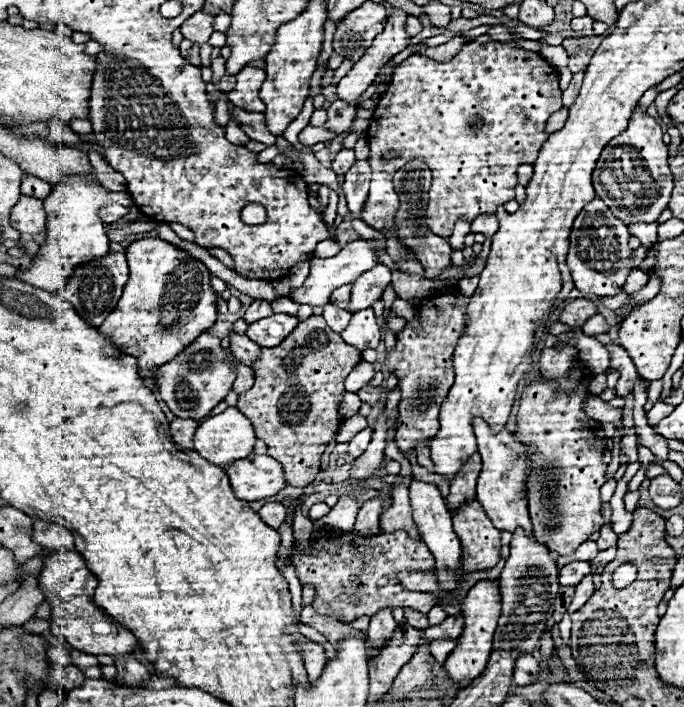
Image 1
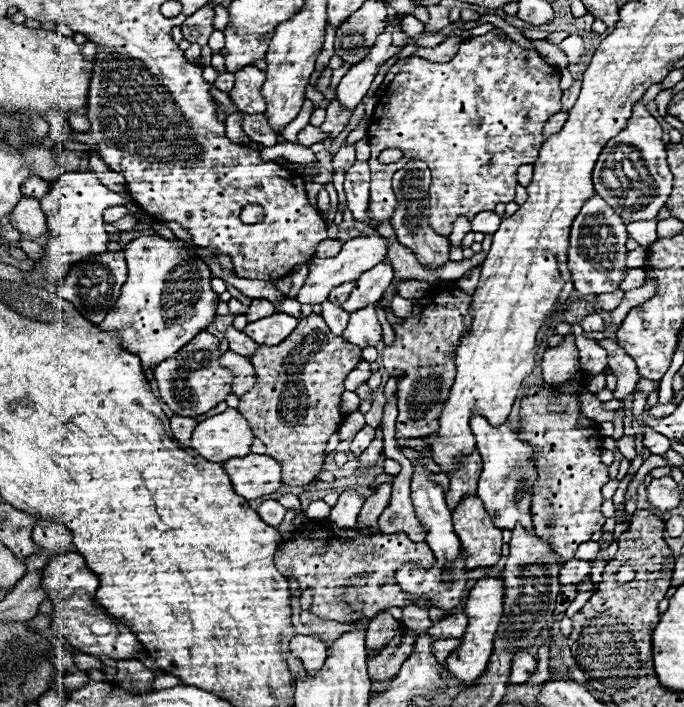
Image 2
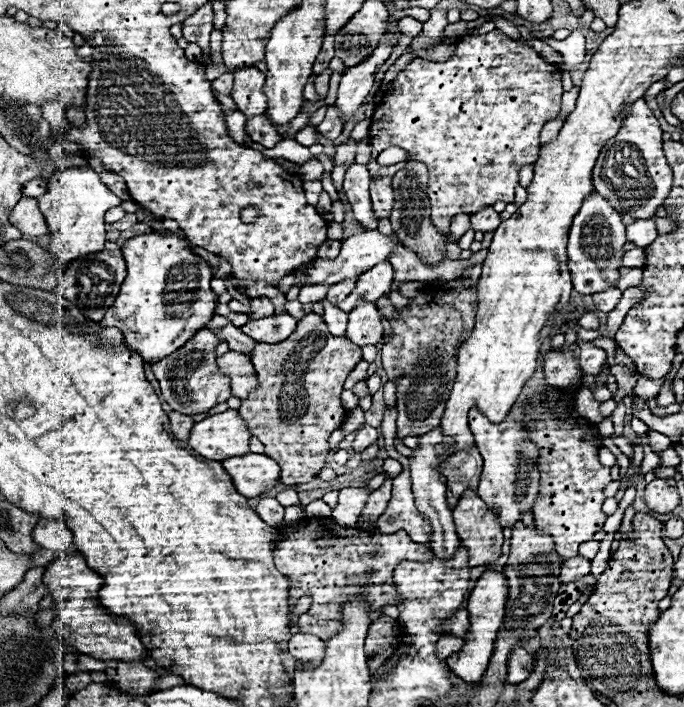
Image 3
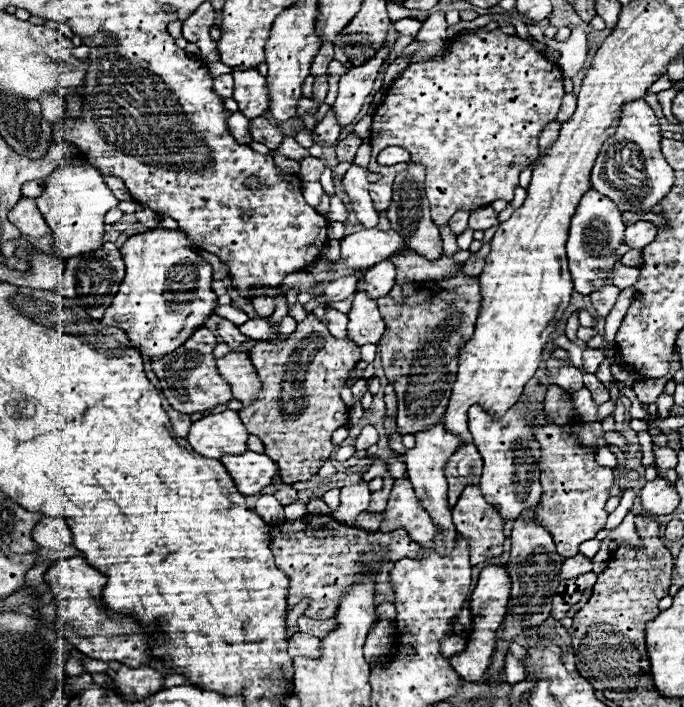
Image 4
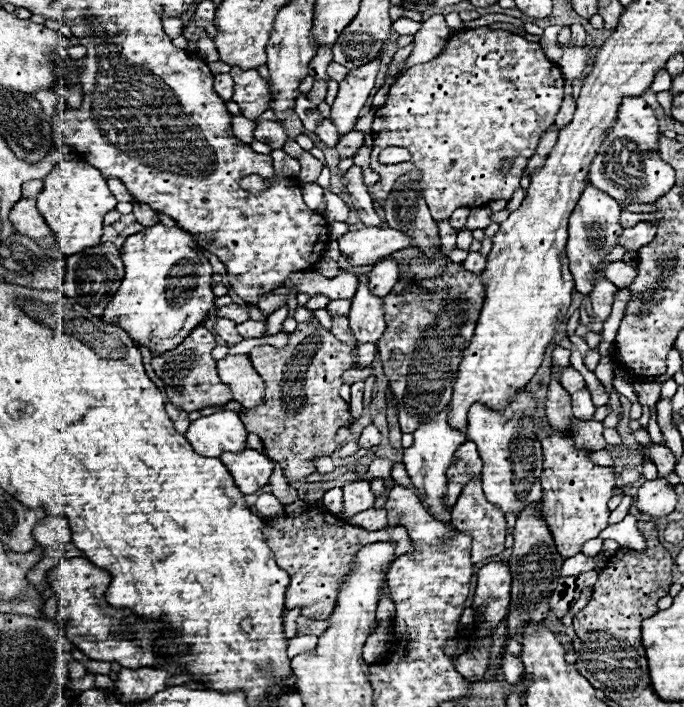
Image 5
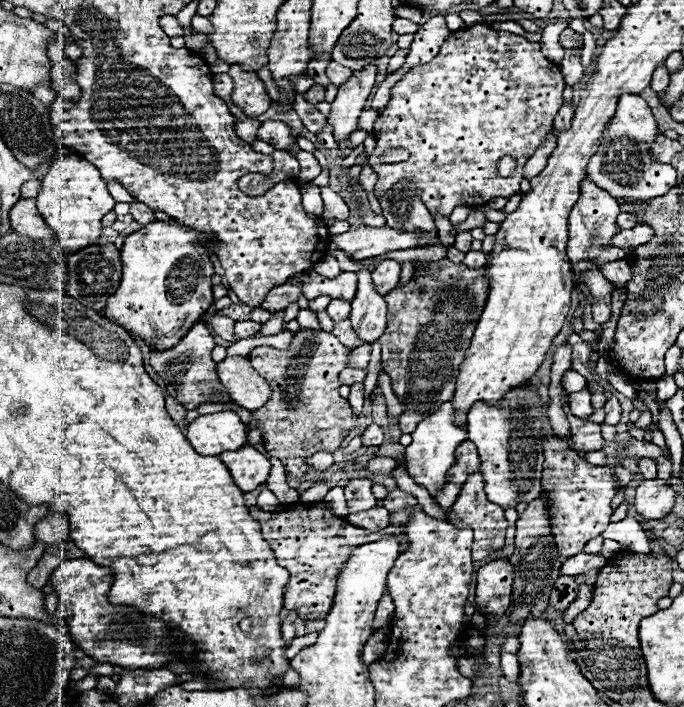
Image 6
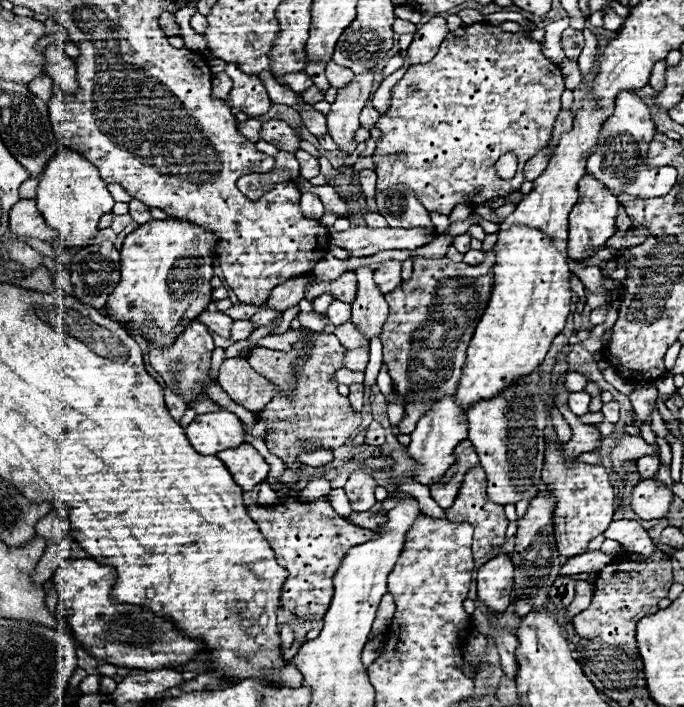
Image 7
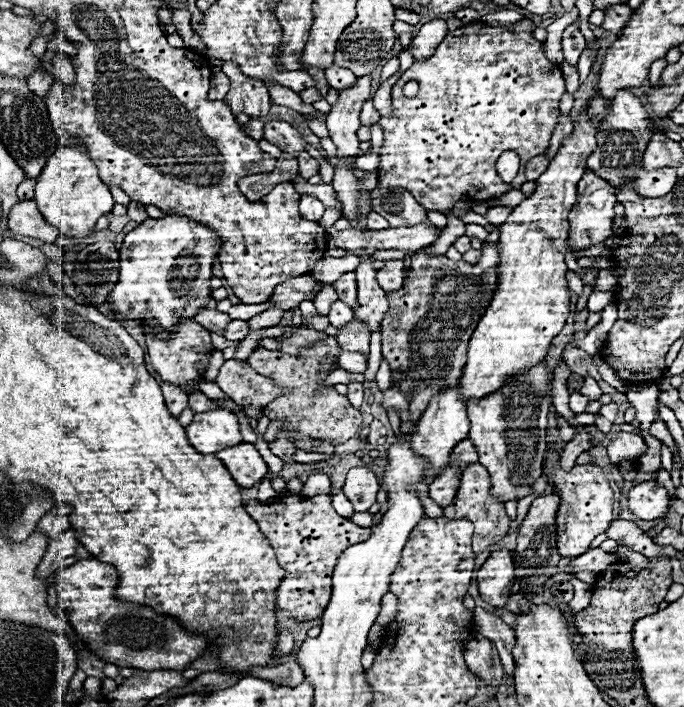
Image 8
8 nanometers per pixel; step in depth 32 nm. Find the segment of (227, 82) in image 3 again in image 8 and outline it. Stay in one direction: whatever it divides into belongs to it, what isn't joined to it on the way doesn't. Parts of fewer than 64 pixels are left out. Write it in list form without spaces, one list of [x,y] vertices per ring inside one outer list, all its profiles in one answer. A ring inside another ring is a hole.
[[[218,72],[210,78],[210,92],[208,92],[208,100],[224,100],[226,90],[230,88],[230,80],[226,78],[226,74]]]

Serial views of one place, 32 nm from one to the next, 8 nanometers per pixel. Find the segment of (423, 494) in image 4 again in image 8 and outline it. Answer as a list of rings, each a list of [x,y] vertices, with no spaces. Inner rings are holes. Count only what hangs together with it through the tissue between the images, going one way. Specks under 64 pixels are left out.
[[[462,376],[458,378],[456,386],[446,388],[440,394],[434,394],[430,398],[426,412],[422,414],[422,418],[418,422],[418,434],[414,434],[414,450],[418,450],[418,454],[426,454],[426,458],[430,458],[434,462],[434,466],[430,468],[430,474],[426,474],[426,480],[432,480],[432,478],[436,478],[436,474],[440,474],[440,468],[446,466],[446,462],[450,462],[450,450],[462,438],[466,438],[466,434],[470,430],[466,402],[460,396],[460,382],[462,382]]]

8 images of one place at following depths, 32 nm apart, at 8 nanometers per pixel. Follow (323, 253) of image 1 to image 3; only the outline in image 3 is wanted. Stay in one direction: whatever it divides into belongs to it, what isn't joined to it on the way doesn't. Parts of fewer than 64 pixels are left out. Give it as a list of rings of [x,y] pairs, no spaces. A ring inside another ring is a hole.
[[[326,240],[320,248],[318,248],[318,258],[328,258],[334,260],[340,252],[340,240]]]

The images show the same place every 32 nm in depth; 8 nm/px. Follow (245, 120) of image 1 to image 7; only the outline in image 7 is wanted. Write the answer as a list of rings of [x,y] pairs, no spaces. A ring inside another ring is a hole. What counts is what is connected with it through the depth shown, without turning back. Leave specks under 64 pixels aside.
[[[282,120],[264,122],[260,138],[270,142],[270,144],[274,144],[276,148],[280,148],[284,152],[290,152],[290,154],[296,154],[300,150],[300,136],[296,134],[294,128],[290,128]]]

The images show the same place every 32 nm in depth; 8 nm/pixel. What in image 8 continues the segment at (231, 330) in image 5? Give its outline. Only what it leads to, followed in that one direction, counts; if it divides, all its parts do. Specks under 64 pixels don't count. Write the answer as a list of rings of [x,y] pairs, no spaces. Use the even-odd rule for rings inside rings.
[[[200,308],[194,316],[194,320],[202,326],[206,326],[210,332],[218,332],[222,334],[222,326],[226,326],[226,322],[230,322],[228,314],[218,312],[218,310],[210,310],[210,308]]]

